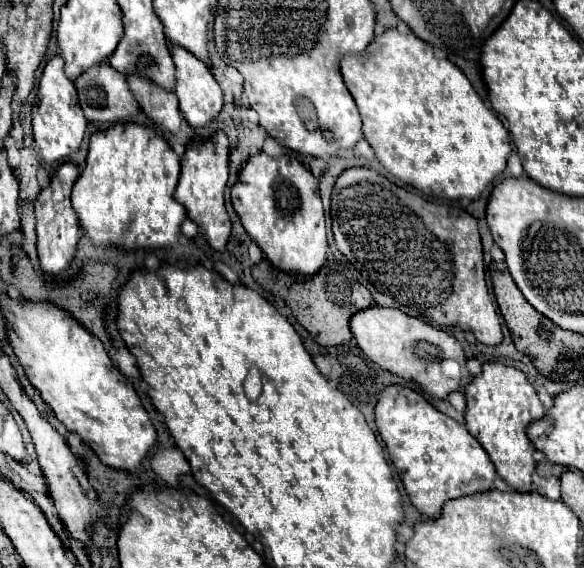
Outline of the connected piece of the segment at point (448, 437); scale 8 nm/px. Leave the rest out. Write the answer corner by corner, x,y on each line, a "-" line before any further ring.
386,387
376,405
376,427
412,505
422,515
436,519
446,501
492,489
496,471
482,445
464,425
436,411
420,393
406,387

